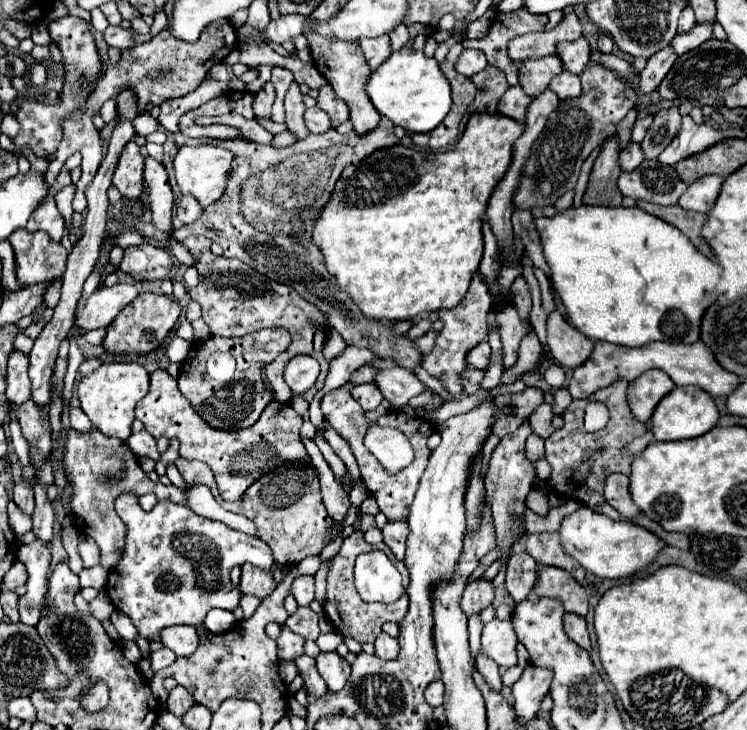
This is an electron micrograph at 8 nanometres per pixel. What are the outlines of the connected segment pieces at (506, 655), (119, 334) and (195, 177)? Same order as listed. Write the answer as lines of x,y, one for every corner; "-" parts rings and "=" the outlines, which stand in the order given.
493,619
483,627
481,649
487,657
491,657
499,667
513,667
517,665
517,635
511,621
=
141,293
119,317
107,327
107,337
103,341
103,347
107,353
117,353
117,355
145,355
153,349
157,349
167,333
173,329
181,309
179,303
173,301
167,295
155,295
155,293
=
197,145
197,147
181,147
173,161
177,183
183,195
191,193
197,197
201,207
207,207
221,199
227,187
227,177
233,171
233,153
217,147
217,145

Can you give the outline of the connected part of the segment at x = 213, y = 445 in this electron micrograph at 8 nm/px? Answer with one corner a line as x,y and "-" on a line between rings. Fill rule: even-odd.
163,369
151,373
149,395
139,401
135,415
139,421
145,423
145,429
153,437
177,437
181,443
183,459
197,459
207,463
213,469
219,493
226,501
239,500
245,487
253,485
253,481
257,481
263,473
279,467
283,461
309,461
307,451
299,439
303,419
299,413
293,411
289,403
271,401
259,421
249,429
241,429
237,433
215,429
179,393
175,377
171,377

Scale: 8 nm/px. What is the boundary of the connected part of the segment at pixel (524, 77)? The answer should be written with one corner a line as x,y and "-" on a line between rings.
557,55
525,59
519,69
519,85
523,87
525,93
529,93
531,97
537,97
547,89
549,81
561,71
563,71
563,65

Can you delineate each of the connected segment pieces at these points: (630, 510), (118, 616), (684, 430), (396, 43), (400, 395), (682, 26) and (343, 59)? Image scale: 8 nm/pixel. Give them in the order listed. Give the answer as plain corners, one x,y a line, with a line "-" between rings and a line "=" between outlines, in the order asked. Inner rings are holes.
611,473
605,479
605,501
615,507
625,519
639,515
639,507
631,501
629,495
629,477
623,473
=
115,611
113,615
111,615
111,621
113,621
113,625
117,627
117,631
119,631
119,635
123,637
123,639
135,639
135,635
137,635
137,631
133,629
133,623
123,615
123,613
119,613
119,611
=
697,385
675,387
663,401
657,405
651,417
651,431
657,441
679,441
679,439
695,439
707,431
711,431
719,421
719,411
713,397
=
399,25
399,29
395,29
395,33
391,33
389,37
391,49
393,49
393,51
403,49
403,47
407,45
407,41
411,39
411,37
409,37
409,33
407,33
407,27
405,27
405,25
=
401,367
379,371
375,375
375,381
373,383
379,387
379,391
383,393
383,397
395,409
407,405
407,401
411,397
415,397
417,393
421,393
421,391
427,389
425,385
421,385
421,381
411,371
401,369
=
687,5
683,11
681,11
681,17
679,17
679,29
677,29
677,33
681,35
681,33
685,33
685,31
689,31
689,29
693,29
695,27
695,15
691,13
691,7
=
303,29
303,35
309,41
309,49
311,49
315,67
321,71
323,77
327,77
327,81
331,83
337,97
347,103
349,113
351,113
349,119
353,123
355,133
359,137
363,137
369,131
373,131
379,125
381,117
379,117
379,113
375,113
375,107
367,101
367,93
363,89
363,85
367,81
367,73
371,73
371,69
369,69
369,65
363,57
363,51
361,51
359,43
357,41
337,41
337,39
331,39
331,37
321,37
311,29

